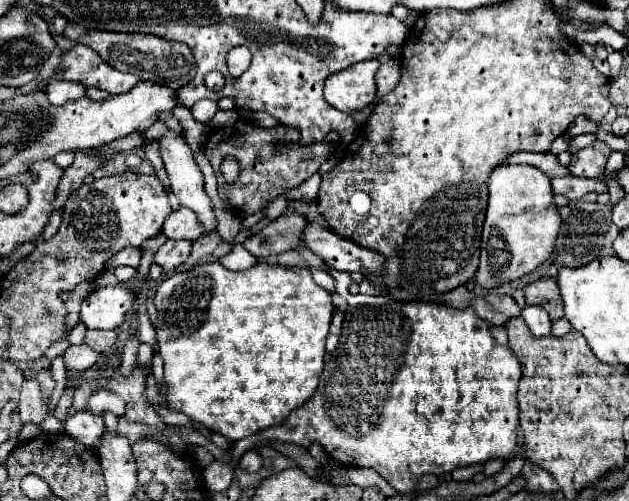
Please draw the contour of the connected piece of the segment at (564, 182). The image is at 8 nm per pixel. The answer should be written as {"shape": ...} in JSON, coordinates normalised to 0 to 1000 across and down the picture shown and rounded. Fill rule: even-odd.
{"shape":[[[900,351],[900,355],[881,355],[878,359],[881,387],[903,391],[906,399],[922,399],[928,387],[938,383],[967,383],[967,371],[954,359],[932,359],[932,355],[916,355],[916,351]]]}

